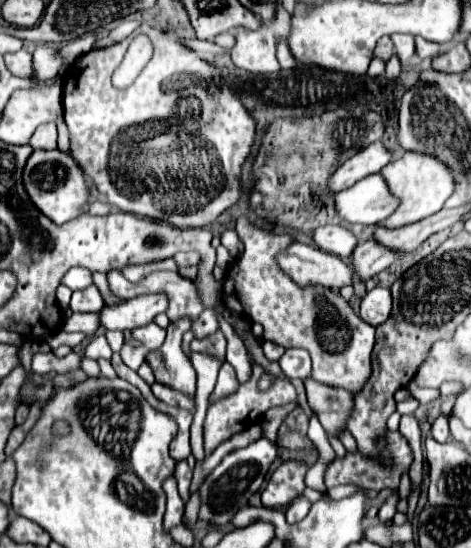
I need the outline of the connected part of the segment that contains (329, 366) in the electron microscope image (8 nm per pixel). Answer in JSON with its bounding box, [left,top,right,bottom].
[222,219,374,393]

